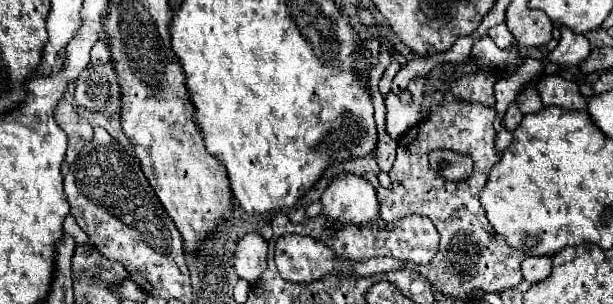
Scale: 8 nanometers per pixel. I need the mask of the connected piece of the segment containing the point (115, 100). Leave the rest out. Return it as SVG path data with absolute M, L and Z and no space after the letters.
M112 60L84 68L76 80L76 104L106 116L116 116L120 112L122 90Z

